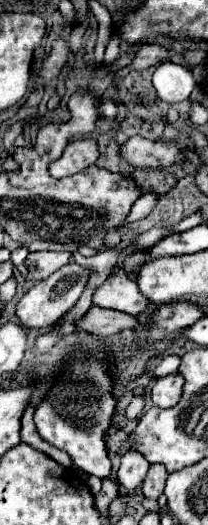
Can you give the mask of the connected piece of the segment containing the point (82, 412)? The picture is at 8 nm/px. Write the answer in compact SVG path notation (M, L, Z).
M77 361L67 367L61 381L57 381L57 385L49 389L47 401L43 401L35 411L35 425L41 437L57 449L63 449L81 471L101 479L111 473L111 461L107 457L103 441L103 435L111 425L111 417L117 405L111 389L113 379L109 375L107 363Z

